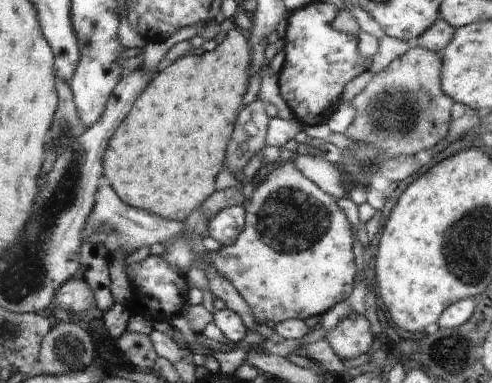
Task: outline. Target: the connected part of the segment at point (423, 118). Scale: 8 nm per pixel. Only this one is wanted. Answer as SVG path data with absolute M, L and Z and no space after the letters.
M412 45L405 53L393 58L389 65L372 75L367 87L351 101L356 114L353 122L348 126L345 135L359 144L371 144L389 158L397 156L414 156L421 149L433 147L445 138L450 128L451 106L454 101L443 93L441 87L442 59L430 49L419 45Z

